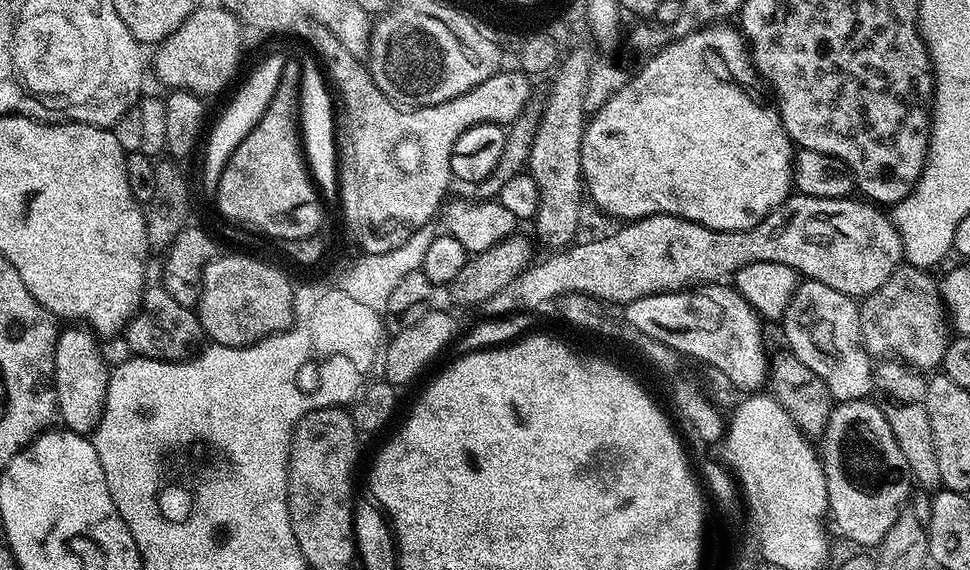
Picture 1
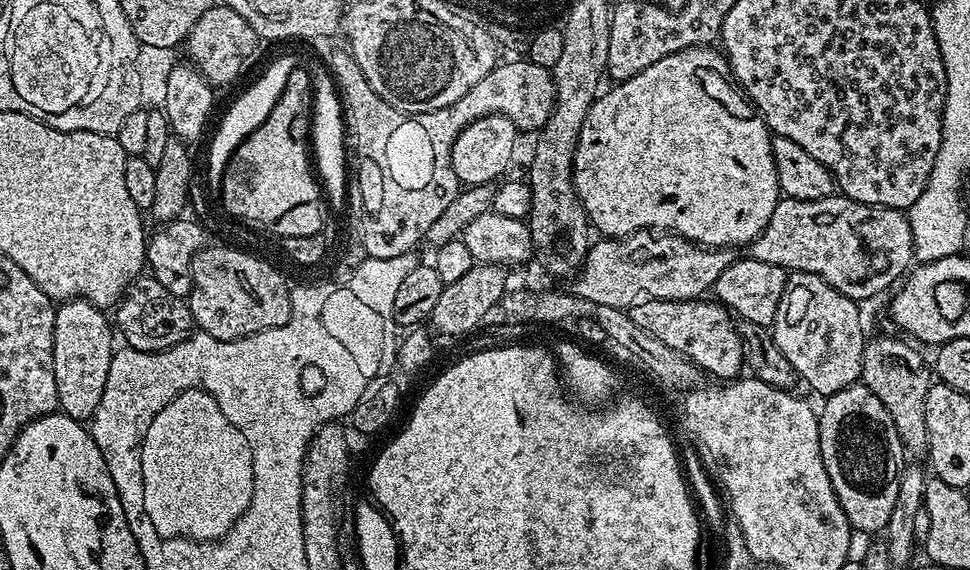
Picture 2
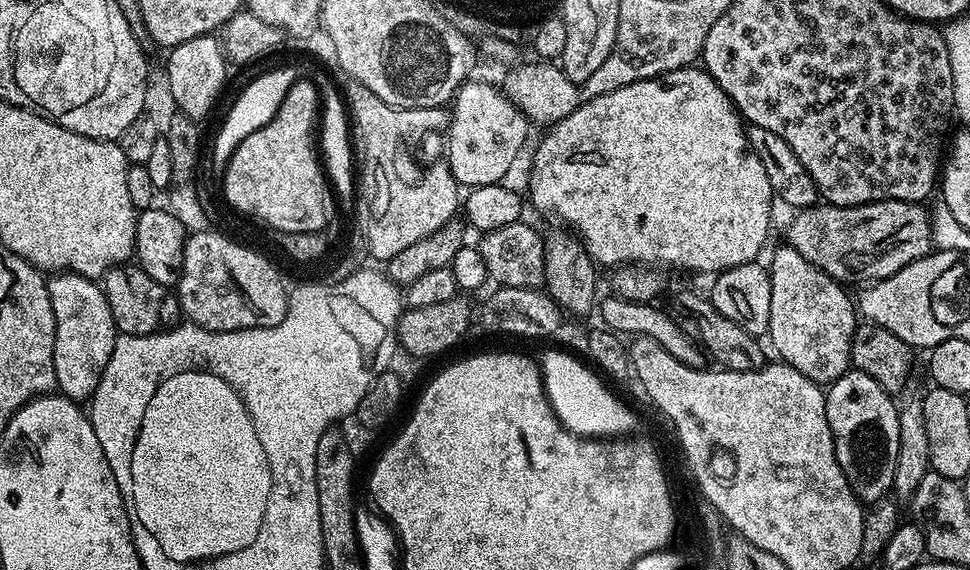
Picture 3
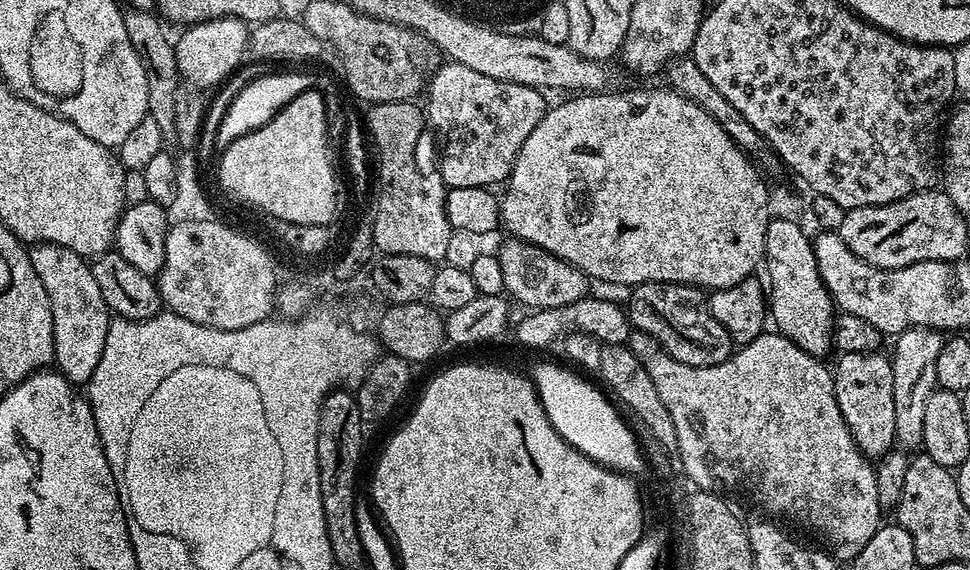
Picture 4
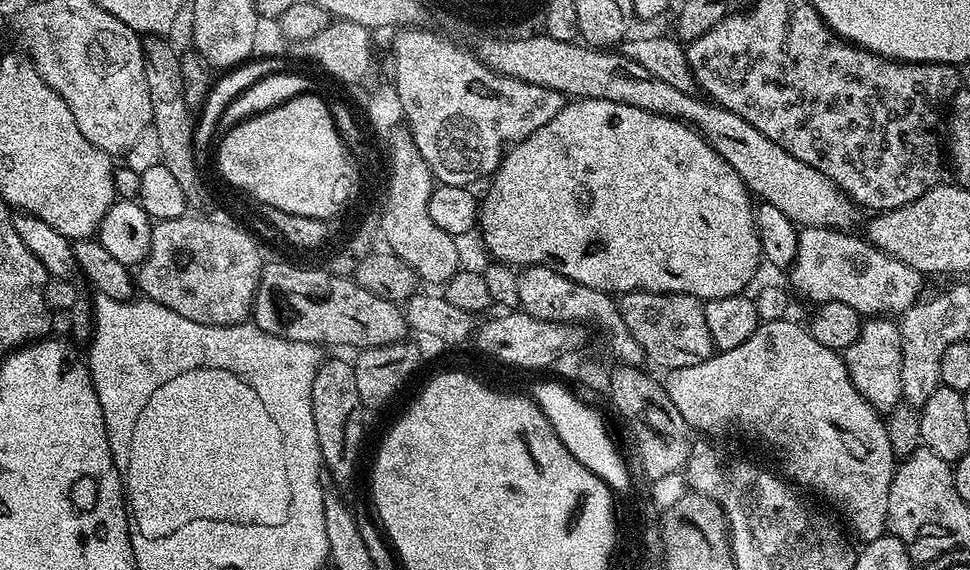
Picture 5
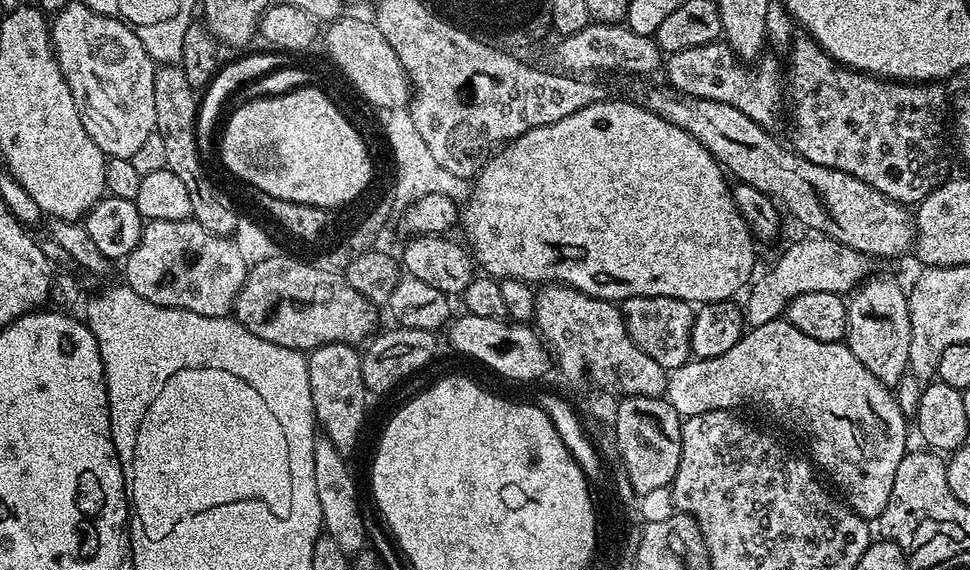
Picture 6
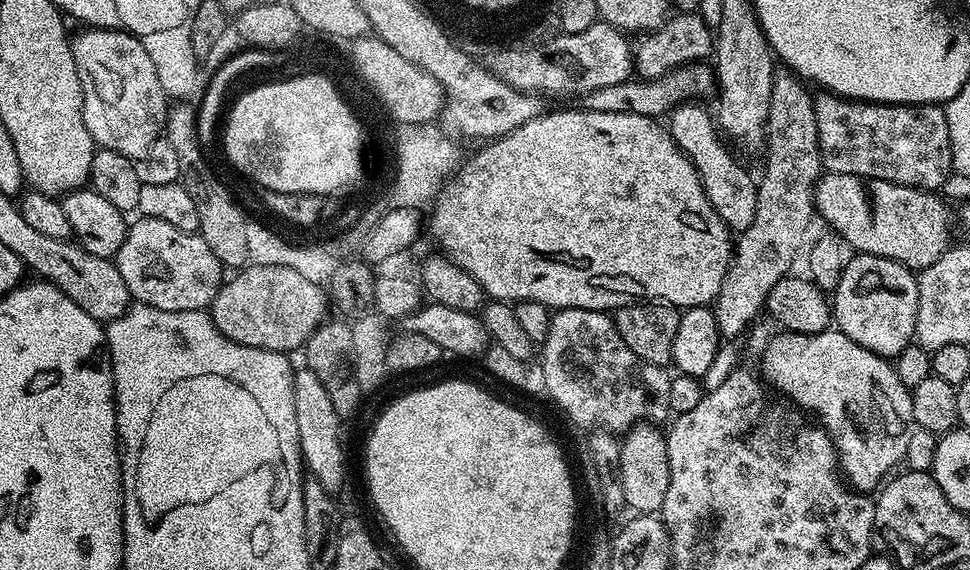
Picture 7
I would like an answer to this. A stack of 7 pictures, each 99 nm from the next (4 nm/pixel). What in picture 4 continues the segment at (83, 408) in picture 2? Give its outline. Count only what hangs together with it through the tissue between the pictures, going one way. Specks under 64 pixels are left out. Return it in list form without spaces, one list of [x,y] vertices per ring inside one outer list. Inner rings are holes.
[[[36,242],[28,248],[28,257],[34,266],[34,274],[42,278],[42,287],[50,298],[50,314],[54,322],[54,364],[61,376],[65,376],[74,386],[87,385],[94,374],[102,350],[106,350],[106,330],[110,313],[106,306],[106,298],[102,298],[102,290],[98,290],[98,282],[94,279],[91,263],[66,246],[58,246],[47,242]]]

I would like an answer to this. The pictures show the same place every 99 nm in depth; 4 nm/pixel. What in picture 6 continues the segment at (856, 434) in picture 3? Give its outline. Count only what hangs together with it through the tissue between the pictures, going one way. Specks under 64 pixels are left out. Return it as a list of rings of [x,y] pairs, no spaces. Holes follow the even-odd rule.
[[[877,275],[869,278],[851,293],[848,306],[848,334],[846,343],[849,350],[878,378],[878,382],[895,386],[909,371],[910,358],[910,310],[908,294],[892,280]]]

